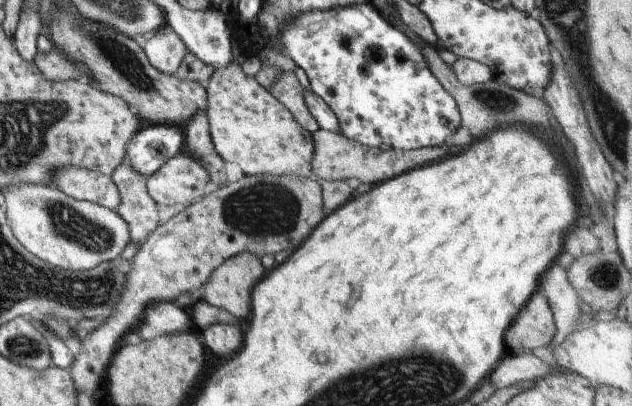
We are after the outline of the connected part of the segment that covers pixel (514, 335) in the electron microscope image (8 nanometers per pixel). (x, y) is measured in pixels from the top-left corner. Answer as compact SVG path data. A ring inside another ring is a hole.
M536 292L524 312L514 320L512 328L506 332L506 346L508 350L520 355L530 353L542 346L548 347L556 333L554 313L549 302Z

